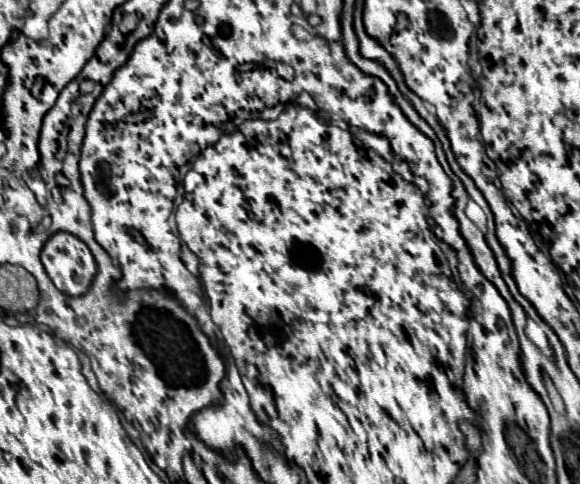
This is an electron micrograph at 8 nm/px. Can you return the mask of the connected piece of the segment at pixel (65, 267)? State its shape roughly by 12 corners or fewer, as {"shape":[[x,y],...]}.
{"shape":[[57,232],[41,262],[69,296],[87,292],[97,272],[77,236]]}

